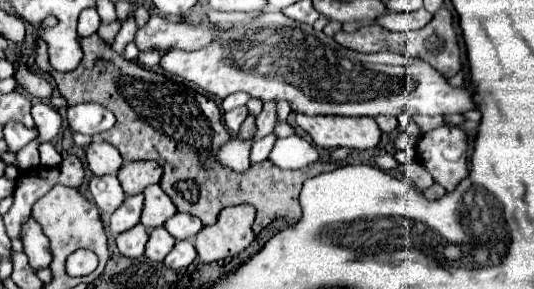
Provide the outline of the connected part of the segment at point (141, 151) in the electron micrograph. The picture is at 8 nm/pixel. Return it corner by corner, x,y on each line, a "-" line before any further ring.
90,35
80,39
84,59
70,73
54,71
48,61
48,49
44,41
38,39
36,63
42,71
50,73
56,79
56,85
68,105
78,101
84,103
100,103
116,115
116,123
110,131
102,135
102,141
114,145
126,161
138,159
156,159
164,167
164,175
160,187
172,199
180,213
190,213
198,217
204,225
214,225
218,221
218,213
224,207
248,203
256,209
256,225
254,233
258,235
264,227
268,227
276,217
300,219
300,203
298,195
302,183
308,177
316,177
324,171
342,167
342,161
316,161
308,167
286,171
274,165
269,159
252,164
246,173
234,173
224,165
218,165
216,153
220,145
232,139
226,133
226,125
222,123
222,115
214,99
194,91
192,87
182,87
164,75
148,71
138,63
130,63
118,53
114,53
98,35

